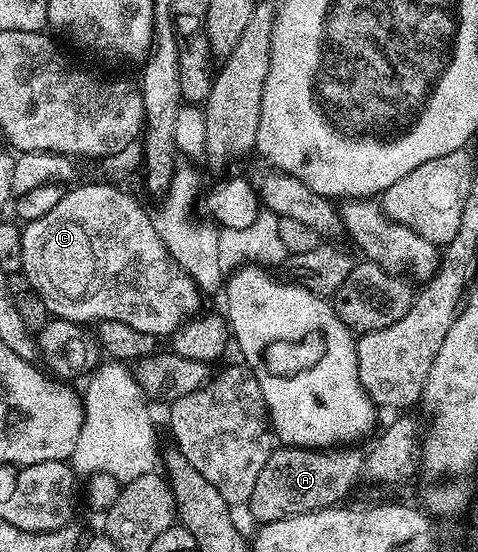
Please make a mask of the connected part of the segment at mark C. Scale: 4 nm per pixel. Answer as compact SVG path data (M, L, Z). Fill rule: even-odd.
M102 182L103 184L81 184L78 188L73 188L64 193L54 207L43 218L26 223L21 228L23 238L23 262L21 272L29 279L28 287L39 294L43 306L49 311L50 317L58 320L73 320L76 324L88 325L89 320L100 322L102 320L114 320L115 322L127 322L127 326L135 326L135 330L143 330L143 334L151 334L158 338L172 337L173 331L190 316L198 315L202 311L201 299L203 293L198 288L197 283L171 258L167 246L163 246L161 236L157 233L157 226L154 217L145 213L145 208L129 192L124 192L124 187L116 183Z

